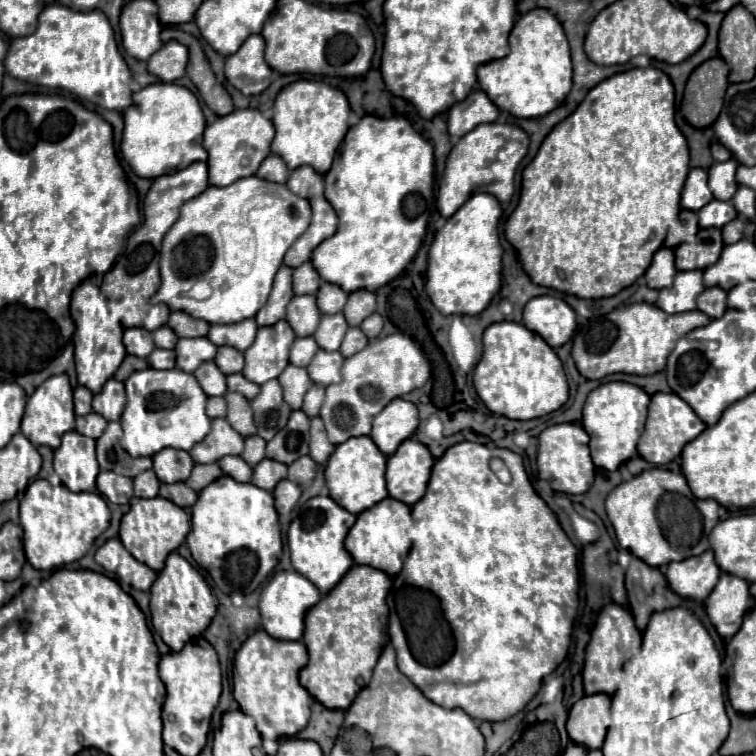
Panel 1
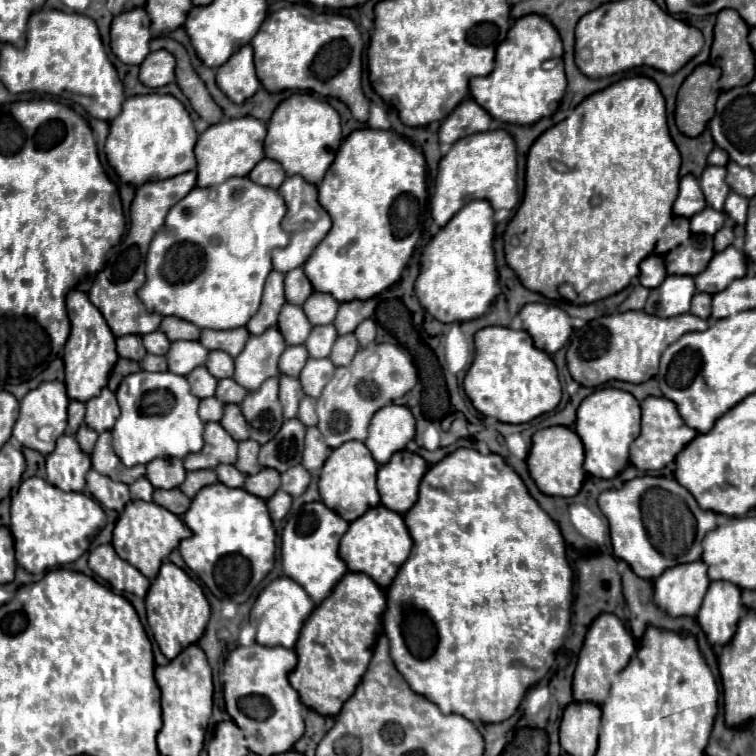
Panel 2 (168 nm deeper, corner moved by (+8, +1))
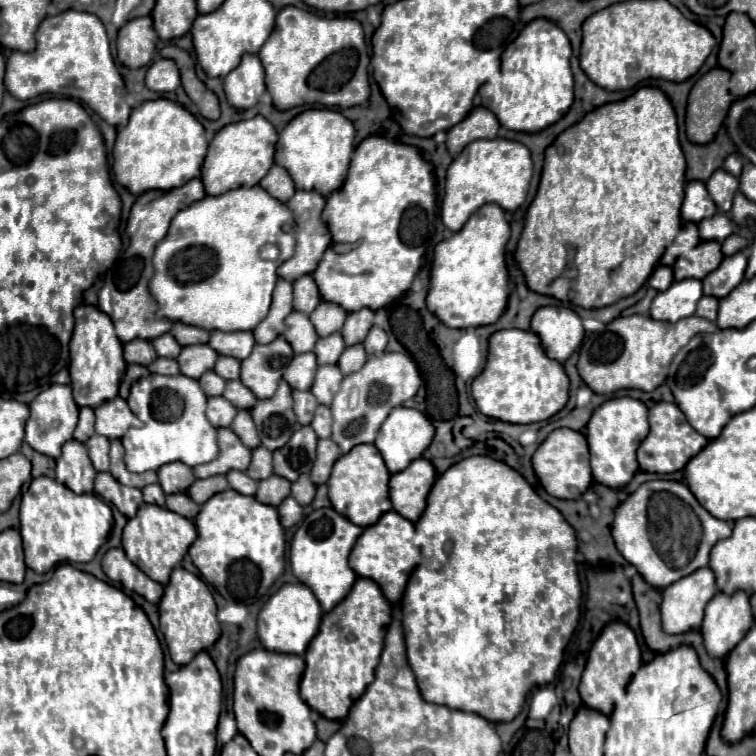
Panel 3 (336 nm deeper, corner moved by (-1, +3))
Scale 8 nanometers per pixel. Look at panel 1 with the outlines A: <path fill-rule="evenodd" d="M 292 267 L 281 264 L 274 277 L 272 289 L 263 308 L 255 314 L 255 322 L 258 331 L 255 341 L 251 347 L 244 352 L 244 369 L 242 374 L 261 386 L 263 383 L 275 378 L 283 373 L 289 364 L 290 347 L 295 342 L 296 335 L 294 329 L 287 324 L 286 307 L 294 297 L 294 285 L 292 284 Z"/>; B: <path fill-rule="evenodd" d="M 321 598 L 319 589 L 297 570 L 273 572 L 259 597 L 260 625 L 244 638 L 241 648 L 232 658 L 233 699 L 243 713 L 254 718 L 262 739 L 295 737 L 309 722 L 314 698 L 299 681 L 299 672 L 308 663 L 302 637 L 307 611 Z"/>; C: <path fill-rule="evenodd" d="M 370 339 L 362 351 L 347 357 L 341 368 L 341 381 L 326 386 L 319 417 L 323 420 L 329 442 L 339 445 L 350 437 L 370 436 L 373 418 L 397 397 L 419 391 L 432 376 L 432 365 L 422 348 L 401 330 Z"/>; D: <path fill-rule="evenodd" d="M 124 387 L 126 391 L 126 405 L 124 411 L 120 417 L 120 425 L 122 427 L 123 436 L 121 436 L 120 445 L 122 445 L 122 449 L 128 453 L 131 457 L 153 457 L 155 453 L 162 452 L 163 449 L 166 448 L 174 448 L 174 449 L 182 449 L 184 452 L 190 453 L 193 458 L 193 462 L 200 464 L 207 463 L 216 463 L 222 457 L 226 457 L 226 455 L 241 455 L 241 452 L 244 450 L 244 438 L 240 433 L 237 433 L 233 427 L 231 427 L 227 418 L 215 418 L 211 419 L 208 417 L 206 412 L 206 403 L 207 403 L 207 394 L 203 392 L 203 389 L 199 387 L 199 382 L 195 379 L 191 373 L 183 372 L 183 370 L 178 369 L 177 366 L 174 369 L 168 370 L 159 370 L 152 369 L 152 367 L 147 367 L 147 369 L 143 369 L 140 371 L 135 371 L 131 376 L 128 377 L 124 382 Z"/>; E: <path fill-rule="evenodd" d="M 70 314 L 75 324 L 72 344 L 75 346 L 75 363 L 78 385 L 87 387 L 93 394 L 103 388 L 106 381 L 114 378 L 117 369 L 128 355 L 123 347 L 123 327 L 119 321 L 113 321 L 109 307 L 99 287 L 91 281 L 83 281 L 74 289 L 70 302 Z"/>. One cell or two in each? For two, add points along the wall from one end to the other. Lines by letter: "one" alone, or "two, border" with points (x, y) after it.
A: two, border (285, 320), (277, 320), (273, 324), (258, 327)
B: two, border (259, 627), (262, 627), (276, 638), (301, 640)
C: one
D: two, border (211, 419), (206, 435), (188, 452)
E: one

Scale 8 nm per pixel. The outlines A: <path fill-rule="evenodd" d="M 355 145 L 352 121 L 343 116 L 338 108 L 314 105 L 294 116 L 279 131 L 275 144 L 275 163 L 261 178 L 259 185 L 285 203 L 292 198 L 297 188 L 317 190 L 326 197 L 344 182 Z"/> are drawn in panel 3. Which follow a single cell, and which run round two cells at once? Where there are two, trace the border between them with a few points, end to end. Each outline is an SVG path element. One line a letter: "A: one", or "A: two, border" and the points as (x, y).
A: two, border (274, 163), (279, 164), (298, 187)

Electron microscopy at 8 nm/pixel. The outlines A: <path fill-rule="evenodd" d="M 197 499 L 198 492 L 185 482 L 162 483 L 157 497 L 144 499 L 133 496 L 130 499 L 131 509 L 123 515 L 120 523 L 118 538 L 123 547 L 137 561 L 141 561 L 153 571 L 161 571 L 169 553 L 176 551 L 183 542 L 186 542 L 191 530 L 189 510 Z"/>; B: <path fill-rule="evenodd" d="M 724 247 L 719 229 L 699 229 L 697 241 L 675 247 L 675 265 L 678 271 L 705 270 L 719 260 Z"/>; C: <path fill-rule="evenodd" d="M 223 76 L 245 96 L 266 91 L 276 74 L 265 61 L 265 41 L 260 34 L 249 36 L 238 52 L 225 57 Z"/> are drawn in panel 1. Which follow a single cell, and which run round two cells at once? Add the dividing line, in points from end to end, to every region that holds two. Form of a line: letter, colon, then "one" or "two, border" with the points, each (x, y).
A: two, border (158, 496), (160, 495), (172, 500), (188, 511)
B: one
C: one

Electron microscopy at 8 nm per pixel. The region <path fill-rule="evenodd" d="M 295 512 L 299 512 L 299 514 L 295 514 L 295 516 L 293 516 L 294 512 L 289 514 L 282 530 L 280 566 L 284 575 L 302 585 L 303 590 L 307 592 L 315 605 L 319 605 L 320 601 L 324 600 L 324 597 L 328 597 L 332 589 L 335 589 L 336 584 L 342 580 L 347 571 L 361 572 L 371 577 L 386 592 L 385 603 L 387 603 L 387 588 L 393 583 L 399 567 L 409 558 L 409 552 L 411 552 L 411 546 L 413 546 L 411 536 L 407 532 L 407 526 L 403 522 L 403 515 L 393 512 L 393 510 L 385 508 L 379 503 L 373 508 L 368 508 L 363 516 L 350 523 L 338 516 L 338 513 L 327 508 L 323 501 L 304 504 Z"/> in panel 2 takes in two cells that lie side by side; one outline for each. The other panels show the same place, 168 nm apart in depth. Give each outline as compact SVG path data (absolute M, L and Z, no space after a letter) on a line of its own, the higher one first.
M323 501L304 504L286 517L286 524L281 536L281 563L284 575L302 585L315 605L319 605L324 597L328 597L336 584L342 580L348 571L347 565L339 557L340 540L349 528L349 523L338 513L327 508Z
M379 503L373 508L368 508L363 516L349 523L349 528L340 540L339 557L342 557L348 571L361 572L371 577L386 592L385 603L387 603L387 588L393 583L399 567L409 558L411 546L413 542L403 522L403 515Z

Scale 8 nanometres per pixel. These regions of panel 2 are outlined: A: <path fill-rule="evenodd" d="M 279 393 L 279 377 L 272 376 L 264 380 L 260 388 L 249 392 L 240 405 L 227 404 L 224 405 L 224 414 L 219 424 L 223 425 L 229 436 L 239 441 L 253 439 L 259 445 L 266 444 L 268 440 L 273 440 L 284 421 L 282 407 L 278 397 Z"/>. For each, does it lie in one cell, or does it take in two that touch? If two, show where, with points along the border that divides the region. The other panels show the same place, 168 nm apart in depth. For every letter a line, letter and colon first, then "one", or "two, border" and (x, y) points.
A: two, border (240, 405), (239, 407), (247, 424), (250, 438)

